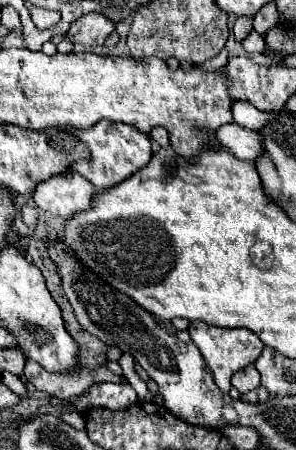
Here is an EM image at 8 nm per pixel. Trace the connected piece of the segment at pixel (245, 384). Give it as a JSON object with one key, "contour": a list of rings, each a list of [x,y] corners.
{"contour":[[[249,365],[241,371],[237,371],[233,377],[231,377],[231,385],[239,391],[239,393],[247,393],[247,391],[253,391],[257,389],[261,383],[259,383],[259,371]]]}

